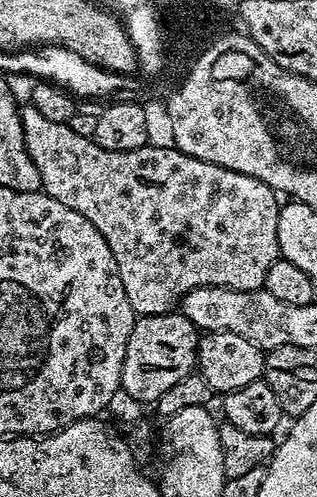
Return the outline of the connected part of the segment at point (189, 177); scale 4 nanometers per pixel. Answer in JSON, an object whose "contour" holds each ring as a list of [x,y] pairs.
{"contour":[[[31,104],[25,105],[21,109],[20,118],[24,121],[24,148],[38,168],[43,193],[58,200],[58,204],[66,204],[66,208],[74,208],[74,212],[78,212],[78,216],[86,216],[86,220],[90,220],[90,224],[94,224],[94,228],[98,228],[98,232],[102,232],[106,244],[110,244],[110,252],[114,252],[114,260],[118,264],[118,272],[122,276],[122,288],[126,288],[126,300],[130,300],[137,315],[173,313],[181,305],[181,299],[185,294],[204,286],[220,286],[222,289],[232,290],[258,290],[263,287],[266,272],[270,272],[270,264],[274,264],[280,257],[278,216],[281,203],[276,202],[277,191],[269,188],[262,180],[227,170],[218,164],[203,162],[178,149],[162,147],[159,144],[149,144],[134,152],[110,152],[99,146],[92,138],[78,136],[78,132],[70,129],[67,122],[46,120],[46,116],[42,116],[42,112],[38,112],[38,108]]]}

